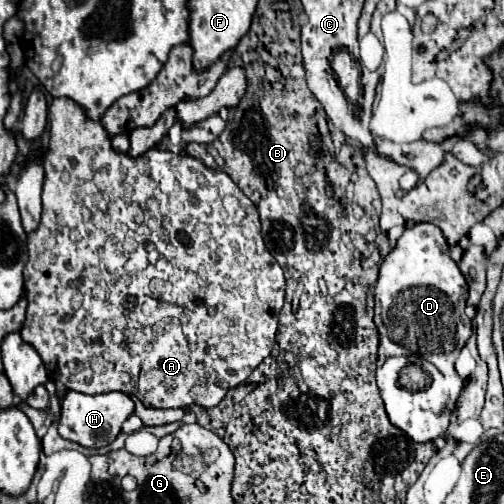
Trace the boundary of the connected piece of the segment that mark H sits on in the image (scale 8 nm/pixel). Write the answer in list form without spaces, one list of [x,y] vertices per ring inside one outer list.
[[[68,390],[60,408],[62,408],[58,420],[60,436],[74,440],[86,448],[94,448],[94,446],[100,448],[110,444],[118,436],[118,432],[122,430],[122,422],[134,412],[134,402],[124,392],[106,392],[106,394],[90,396],[90,394]]]

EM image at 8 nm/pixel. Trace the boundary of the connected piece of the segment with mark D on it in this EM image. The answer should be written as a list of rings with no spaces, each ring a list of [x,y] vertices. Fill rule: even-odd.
[[[414,224],[404,230],[396,248],[384,258],[380,266],[380,276],[376,282],[376,306],[374,306],[374,322],[380,332],[380,348],[378,348],[378,368],[376,368],[377,386],[384,400],[386,414],[390,422],[408,434],[414,442],[432,442],[438,436],[444,436],[450,426],[450,414],[458,400],[458,394],[464,386],[462,378],[454,370],[454,362],[464,348],[466,340],[472,334],[470,318],[464,314],[468,284],[462,276],[458,264],[450,258],[450,248],[442,230],[434,224]],[[406,364],[424,364],[424,369],[432,377],[432,384],[424,392],[416,392],[416,396],[404,396],[404,388],[398,386],[398,370]]]

